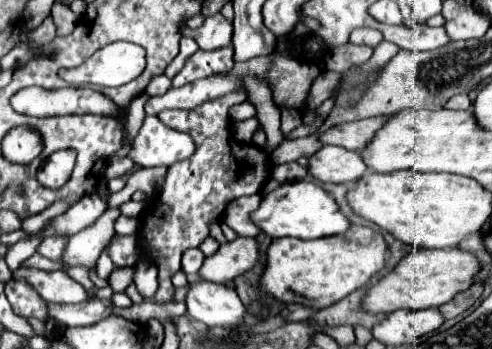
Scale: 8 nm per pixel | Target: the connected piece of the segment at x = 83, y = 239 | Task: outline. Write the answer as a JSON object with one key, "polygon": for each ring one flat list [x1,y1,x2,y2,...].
{"polygon":[[118,208,104,212,92,226,80,230,78,234,68,238,68,244,64,248,64,262,72,268,84,266,88,270,96,268,96,262,110,242,110,238,116,234,114,232,114,222,118,220,120,212]]}

